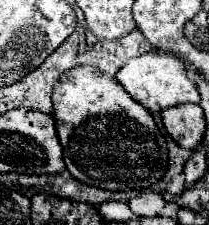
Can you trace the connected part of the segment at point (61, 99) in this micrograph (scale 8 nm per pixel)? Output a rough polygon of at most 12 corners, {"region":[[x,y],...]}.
{"region":[[99,69],[59,77],[67,171],[107,191],[163,177],[153,115]]}

